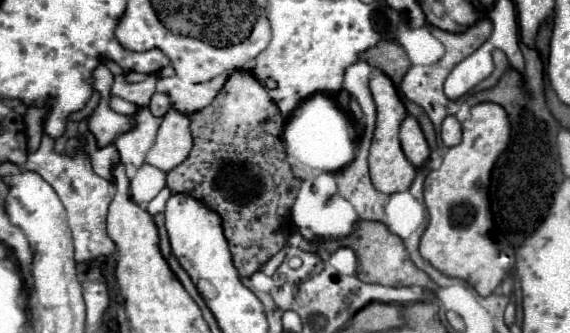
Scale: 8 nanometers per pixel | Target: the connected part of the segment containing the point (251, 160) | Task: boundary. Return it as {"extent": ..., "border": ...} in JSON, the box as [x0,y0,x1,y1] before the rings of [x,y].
{"extent":[167,70,301,278],"border":[[[243,70],[229,72],[227,84],[213,100],[213,104],[191,114],[189,120],[193,132],[193,148],[189,156],[183,160],[183,164],[175,166],[167,174],[167,188],[171,190],[171,194],[193,196],[195,200],[203,202],[209,210],[221,216],[223,232],[233,254],[233,264],[239,276],[247,278],[285,246],[285,236],[283,232],[279,232],[279,228],[285,220],[285,214],[293,206],[301,186],[301,180],[293,176],[285,160],[285,148],[281,144],[285,120],[281,118],[275,102],[267,94],[267,88]]]}

